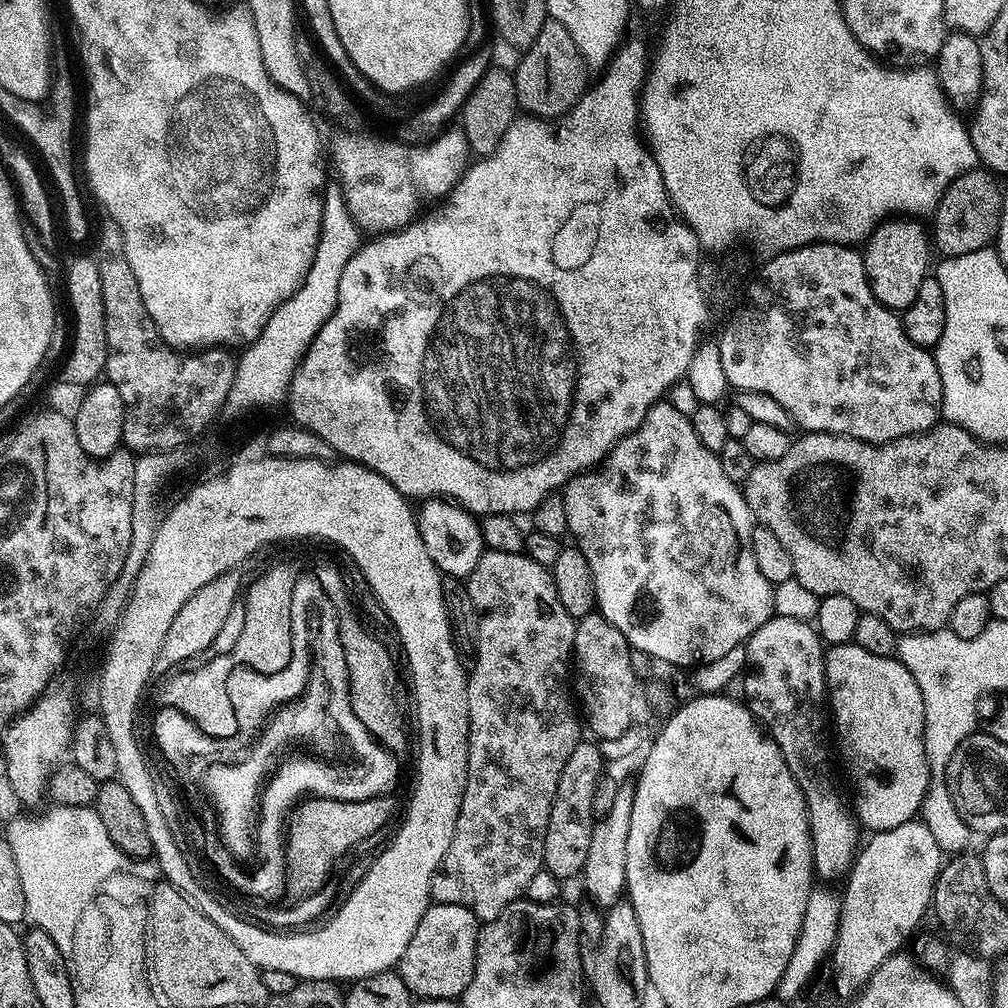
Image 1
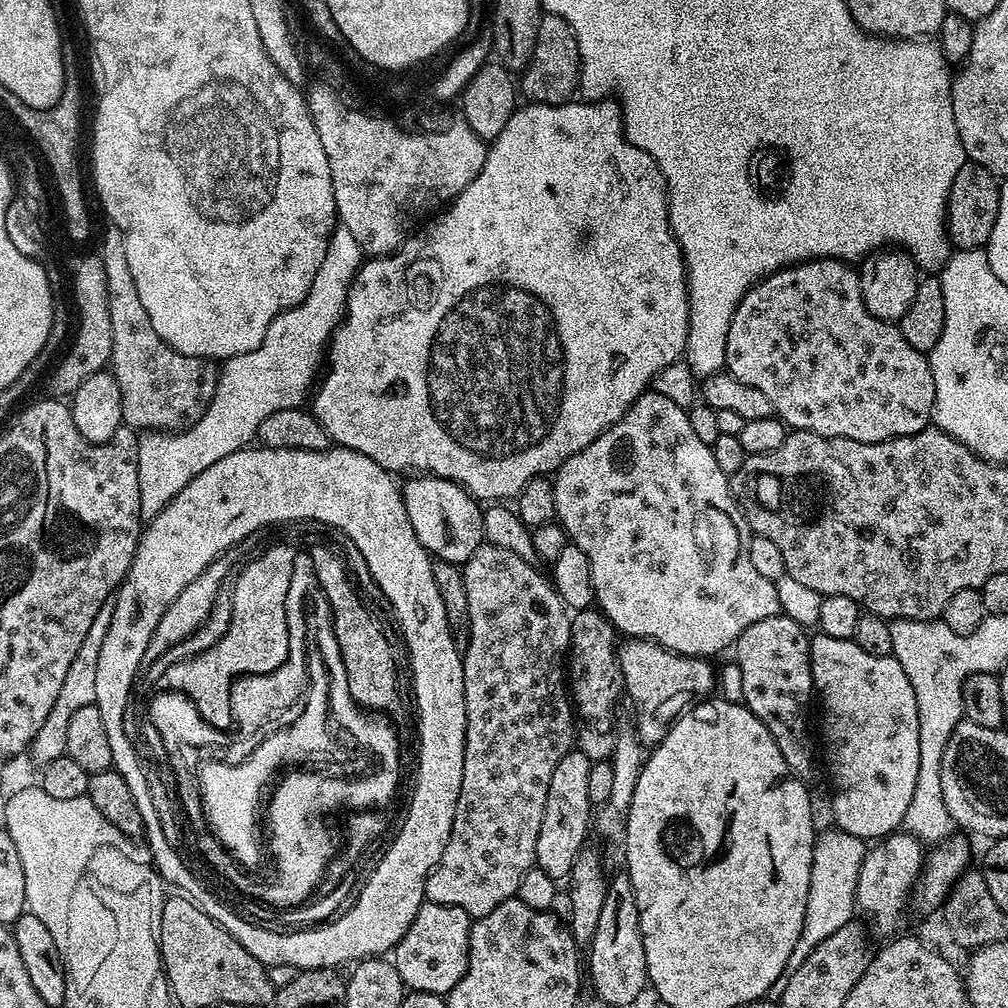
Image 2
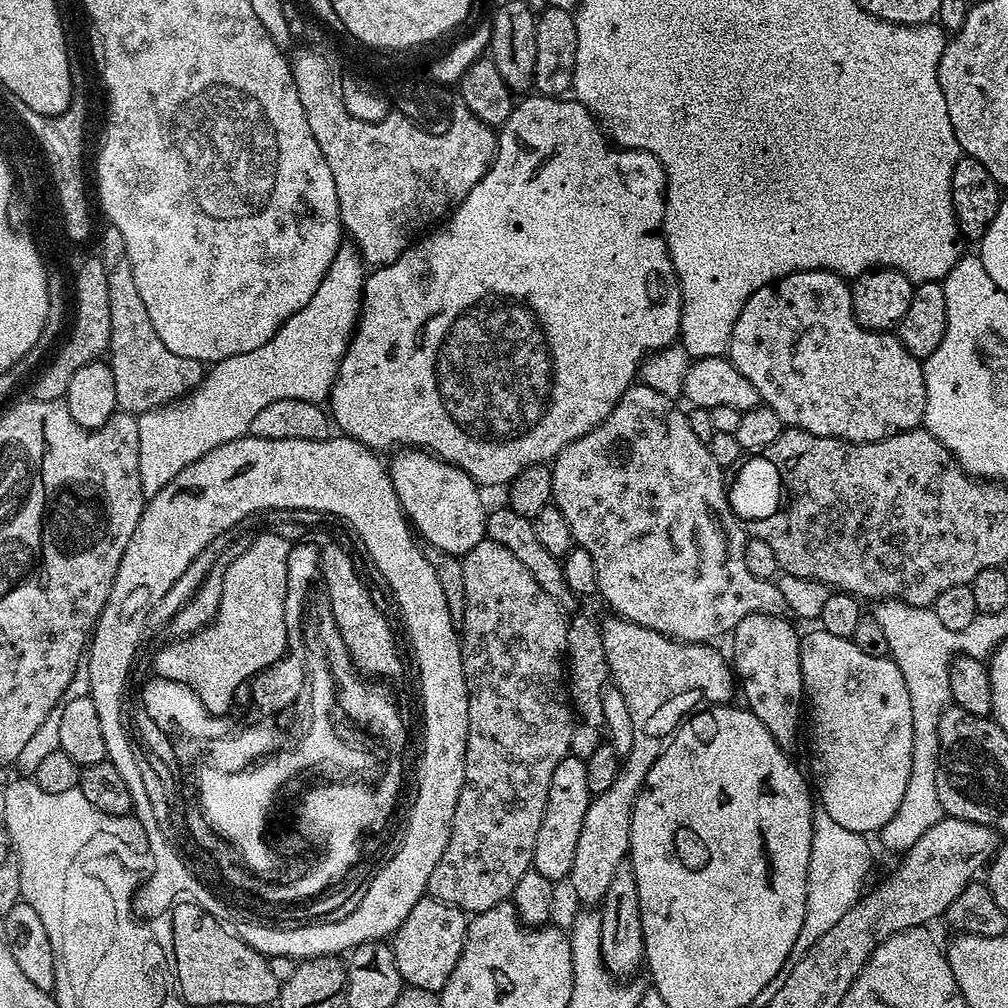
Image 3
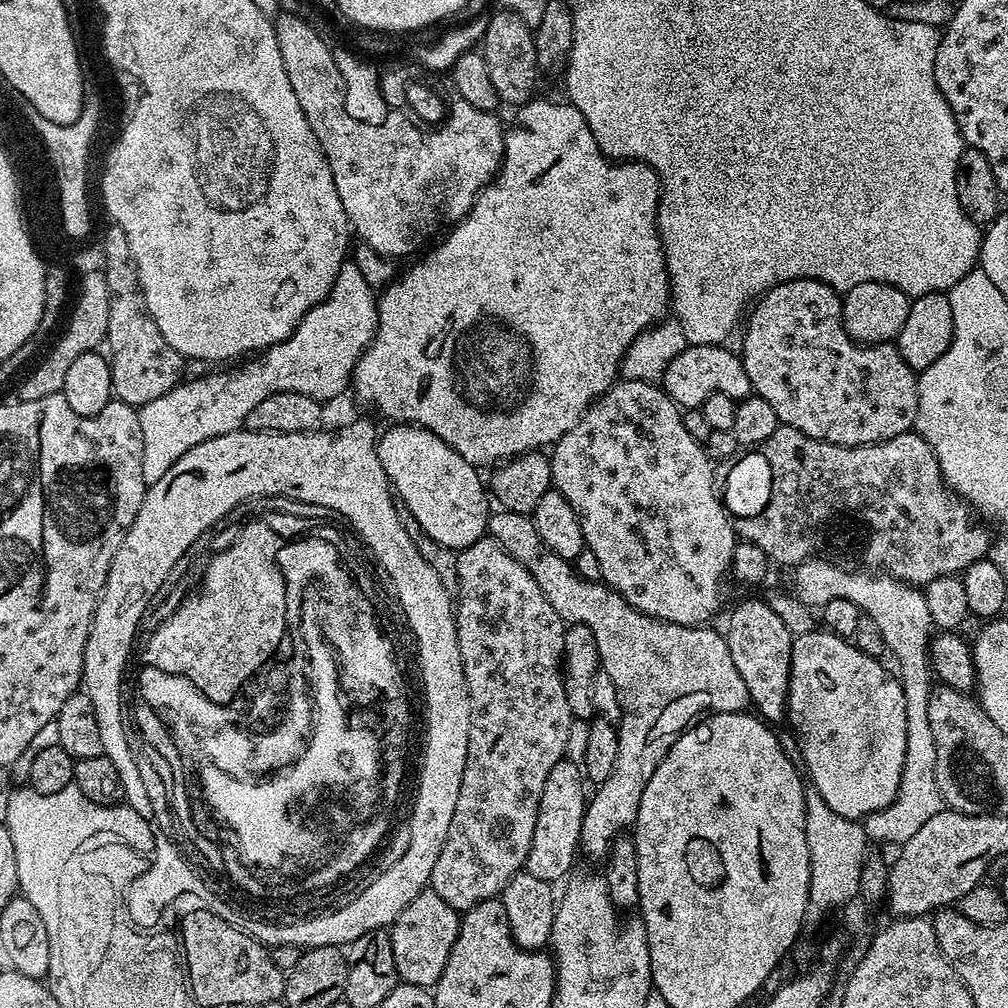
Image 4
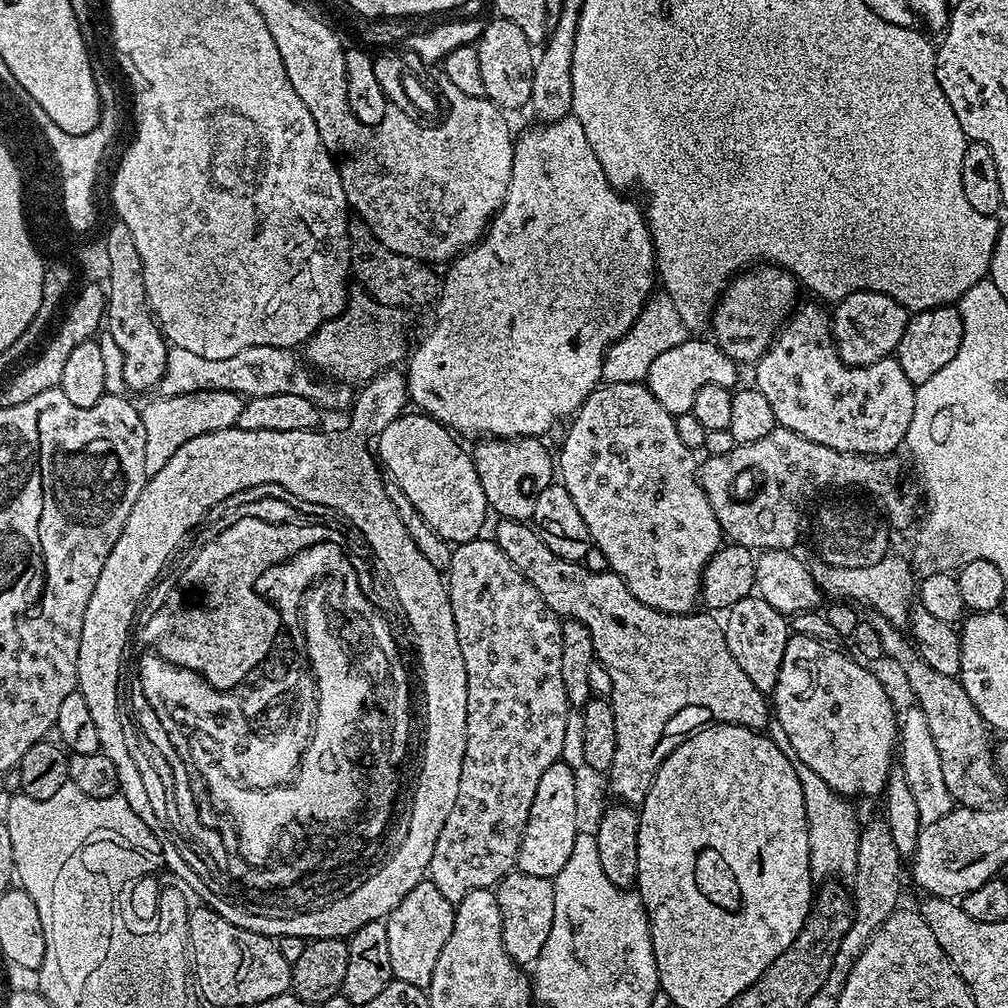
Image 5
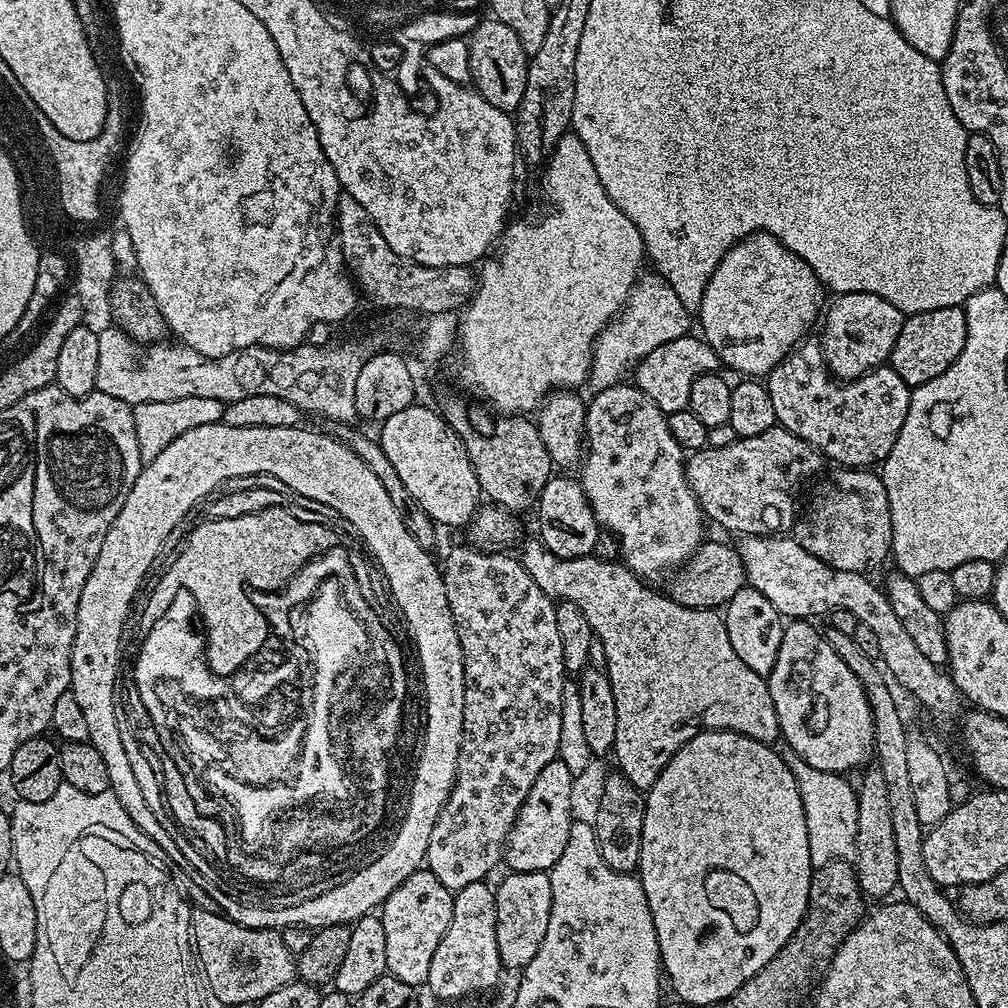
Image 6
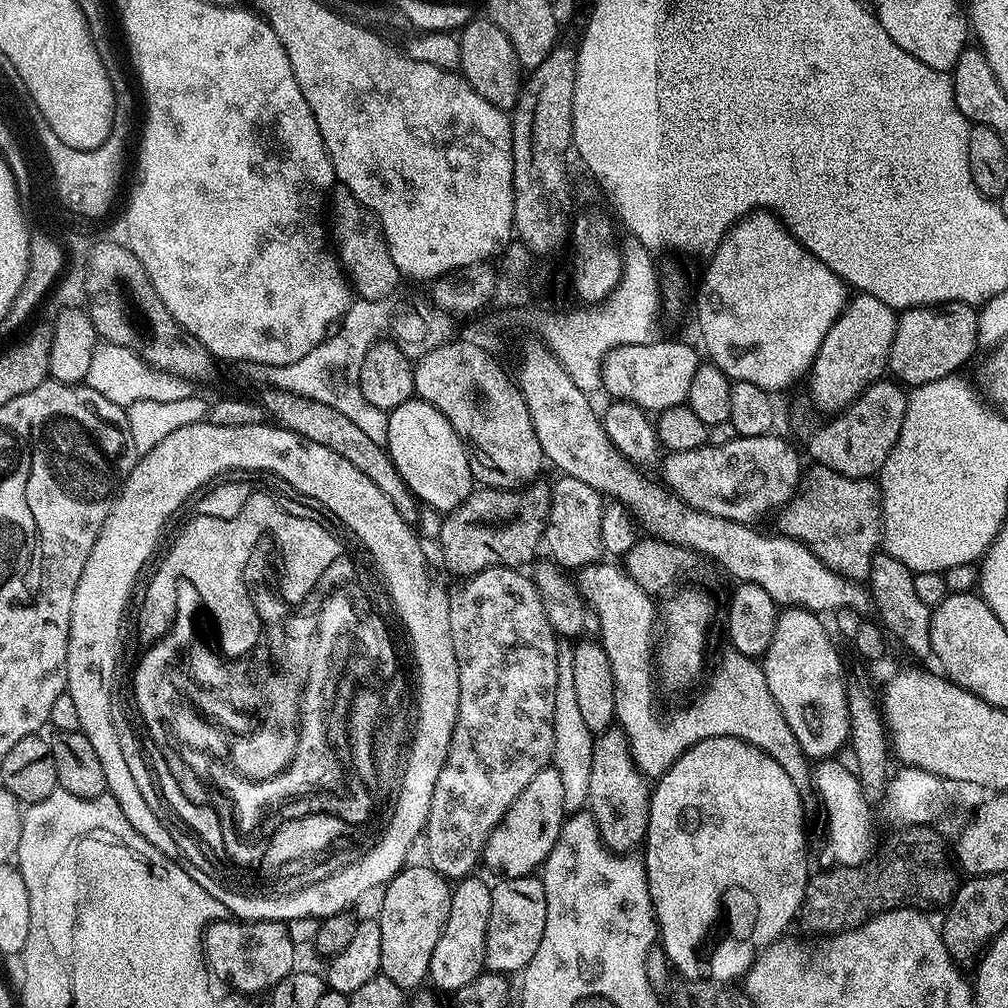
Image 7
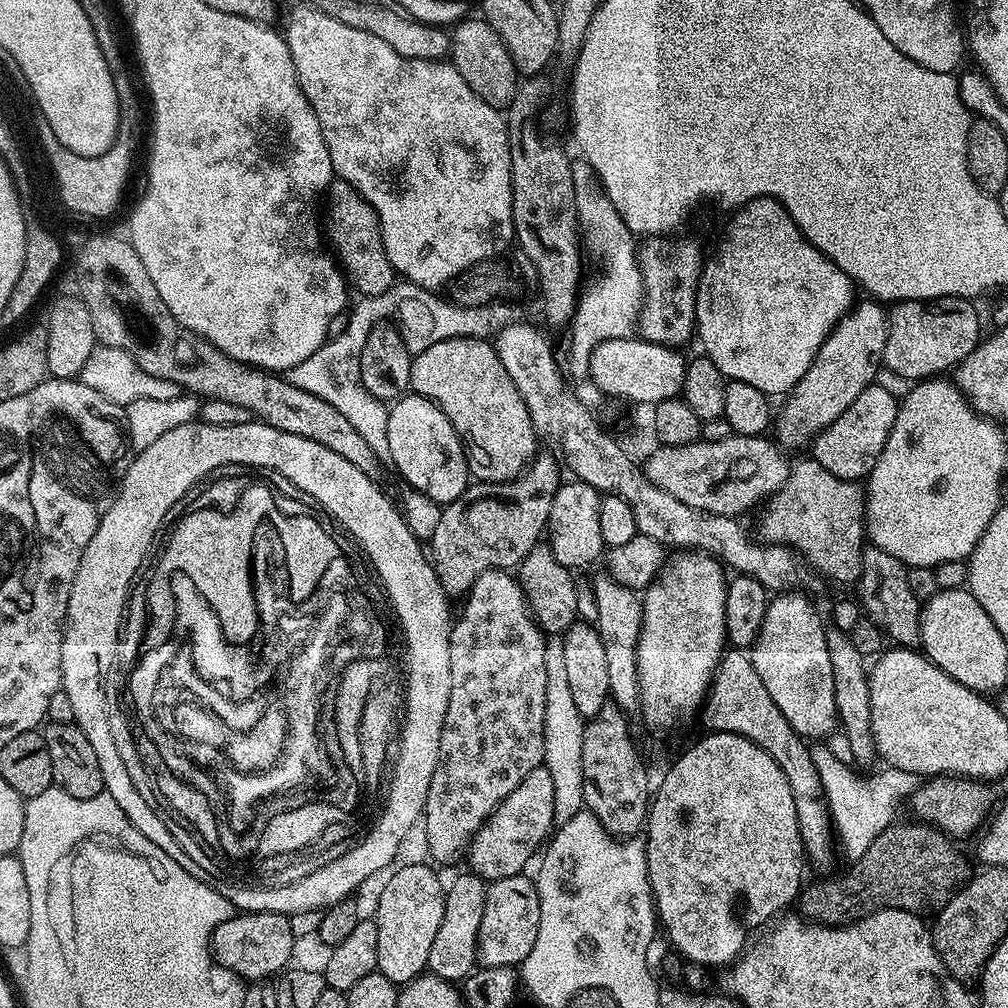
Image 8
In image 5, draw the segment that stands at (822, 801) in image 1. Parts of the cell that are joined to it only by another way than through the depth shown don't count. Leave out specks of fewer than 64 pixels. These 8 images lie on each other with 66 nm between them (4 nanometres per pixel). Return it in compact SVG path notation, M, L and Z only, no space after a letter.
M758 594L742 598L733 608L727 609L723 617L724 637L730 654L734 654L738 666L749 676L750 682L765 694L771 694L778 682L778 670L782 666L782 654L786 654L786 642L790 635L790 624L785 613L774 610Z

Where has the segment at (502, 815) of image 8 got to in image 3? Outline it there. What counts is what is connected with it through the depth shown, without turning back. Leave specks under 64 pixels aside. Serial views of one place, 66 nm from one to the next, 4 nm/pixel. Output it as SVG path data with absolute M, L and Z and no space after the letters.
M570 754L558 762L558 770L554 770L554 778L550 778L550 794L546 798L542 826L538 826L538 838L534 842L532 868L542 874L542 878L553 882L563 881L570 866L574 866L574 850L578 847L578 834L582 834L582 818L586 818L590 799L586 782L587 769L585 761Z

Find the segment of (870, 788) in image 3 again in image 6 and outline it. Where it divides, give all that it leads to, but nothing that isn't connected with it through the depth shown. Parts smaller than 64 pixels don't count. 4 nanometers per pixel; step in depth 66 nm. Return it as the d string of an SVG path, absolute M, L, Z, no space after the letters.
M796 618L793 619L791 622L785 623L784 633L782 634L782 646L778 646L778 662L774 662L774 670L771 672L771 674L768 677L766 677L768 681L768 689L770 690L770 698L774 698L774 710L778 714L778 722L780 723L780 734L784 742L792 746L794 750L796 750L798 754L803 758L803 760L806 761L806 763L808 763L810 766L814 767L816 770L841 773L841 774L849 774L848 772L854 771L855 768L859 766L859 764L864 764L867 762L868 759L870 761L873 759L874 749L876 746L876 722L872 717L872 710L870 708L870 702L868 701L868 698L866 696L866 690L864 689L864 684L862 682L858 682L858 678L854 674L854 670L850 670L850 666L846 666L846 662L842 662L842 658L838 658L838 654L830 646L830 642L824 636L823 631L821 631L819 627L816 629L815 626L812 624L815 623L809 622L807 619L804 618Z

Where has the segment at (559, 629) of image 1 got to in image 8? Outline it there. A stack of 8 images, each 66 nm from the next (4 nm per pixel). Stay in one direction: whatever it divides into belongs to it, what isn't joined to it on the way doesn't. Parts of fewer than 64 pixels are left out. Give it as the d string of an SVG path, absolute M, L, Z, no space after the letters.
M491 568L486 570L474 582L474 586L463 597L464 605L460 608L460 613L455 613L450 624L448 637L450 638L450 706L446 714L446 722L442 730L440 739L440 761L434 770L434 778L430 778L430 790L426 794L424 803L424 814L422 817L422 829L424 836L428 839L428 852L433 856L431 859L437 865L452 864L456 859L463 857L472 846L472 840L476 836L477 830L485 822L488 816L501 804L507 796L530 774L530 770L541 767L544 764L544 719L546 718L546 656L550 647L546 639L546 633L537 623L532 609L529 605L523 584L511 571L503 568Z

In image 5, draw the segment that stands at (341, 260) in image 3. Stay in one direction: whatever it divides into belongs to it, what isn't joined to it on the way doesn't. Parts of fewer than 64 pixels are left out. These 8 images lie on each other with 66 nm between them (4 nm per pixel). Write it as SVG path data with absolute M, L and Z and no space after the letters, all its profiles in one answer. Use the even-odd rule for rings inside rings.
M352 290L348 293L348 302L343 310L330 318L321 328L317 329L314 335L306 342L308 356L306 360L317 373L331 378L337 382L367 382L376 375L377 372L401 363L409 355L410 343L404 337L404 324L399 320L397 309L388 308L384 304L379 304L374 297L368 295L363 290ZM191 392L177 396L161 395L160 400L152 400L143 405L140 417L146 430L145 473L157 472L170 460L174 450L198 434L210 434L214 430L233 427L239 418L245 401L232 392Z

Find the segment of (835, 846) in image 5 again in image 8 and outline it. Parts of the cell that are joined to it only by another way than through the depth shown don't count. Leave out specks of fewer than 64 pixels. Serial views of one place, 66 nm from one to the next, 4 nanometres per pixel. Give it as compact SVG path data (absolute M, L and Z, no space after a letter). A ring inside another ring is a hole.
M818 744L812 748L815 769L822 780L825 800L828 802L828 811L832 816L835 835L851 861L860 860L866 850L874 842L874 838L891 825L898 807L905 803L917 790L920 784L919 777L912 772L902 771L901 768L891 766L864 779L842 761L838 760L837 754L826 744ZM908 780L908 788L900 792L900 784ZM896 792L896 796L892 796Z

